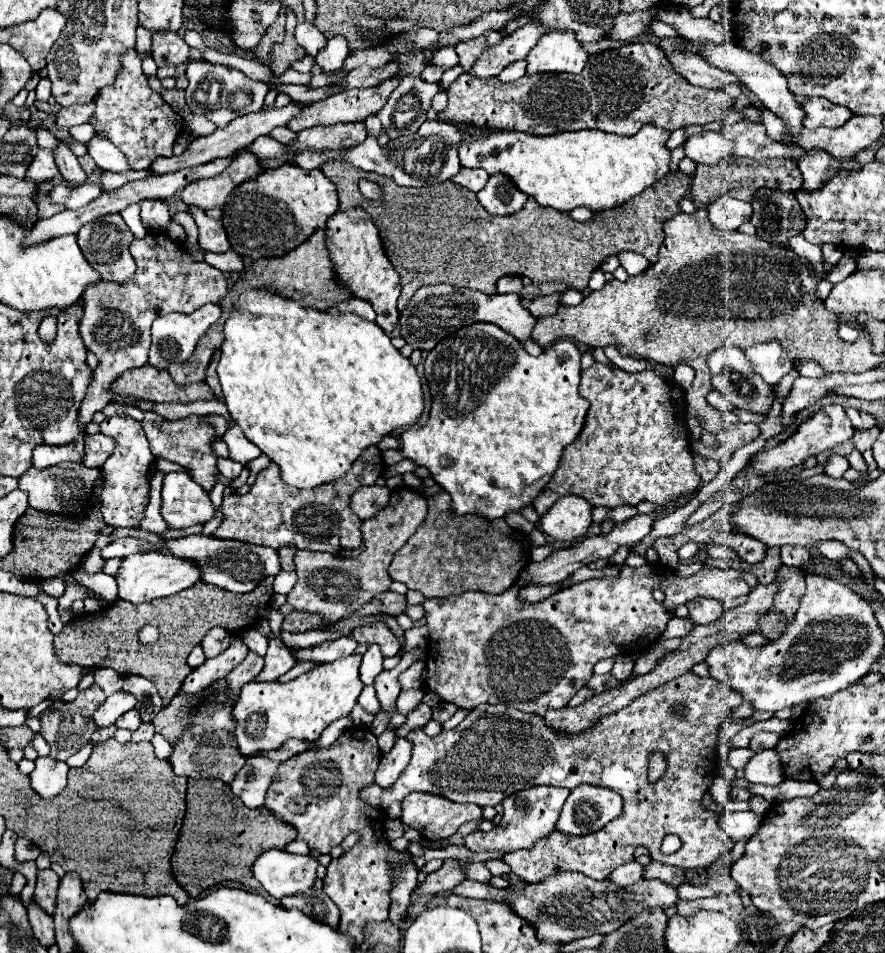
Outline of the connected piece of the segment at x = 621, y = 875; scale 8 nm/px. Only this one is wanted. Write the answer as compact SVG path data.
M635 860L629 864L623 864L619 868L615 868L615 872L611 872L611 882L615 882L617 886L631 886L635 882L639 882L643 878L643 866L637 864Z

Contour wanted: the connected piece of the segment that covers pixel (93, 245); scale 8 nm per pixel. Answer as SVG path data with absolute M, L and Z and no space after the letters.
M107 214L101 216L99 220L93 220L91 224L85 224L79 232L77 232L77 242L79 248L83 252L83 256L87 258L87 262L103 276L103 280L107 282L115 282L115 284L125 284L133 274L135 274L135 260L129 252L133 234L127 228L127 224L123 222L123 218L119 214Z

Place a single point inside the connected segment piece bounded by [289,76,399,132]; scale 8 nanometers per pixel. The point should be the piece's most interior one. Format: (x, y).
(352, 105)

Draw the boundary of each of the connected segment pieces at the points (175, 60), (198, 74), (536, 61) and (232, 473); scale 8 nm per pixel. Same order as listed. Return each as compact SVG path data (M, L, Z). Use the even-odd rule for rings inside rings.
M153 34L151 58L157 62L157 66L179 66L189 60L189 46L179 34Z
M197 60L197 62L189 62L187 64L187 78L189 78L189 86L187 86L187 106L191 108L193 114L203 114L207 116L211 122L215 122L219 128L227 126L231 120L235 120L235 116L243 116L243 114L251 114L251 112L259 112L265 100L265 94L269 92L269 86L263 82L253 82L251 78L247 78L243 72L223 66L223 64L209 64L205 60ZM237 92L245 92L251 102L243 108L233 106L233 96Z
M549 32L539 38L527 54L527 74L569 72L579 74L587 62L587 52L575 40L573 32Z
M219 458L219 460L217 460L217 466L219 466L219 472L221 472L225 478L231 478L231 480L235 480L235 478L241 474L241 470L243 470L243 464L233 462L231 458Z

